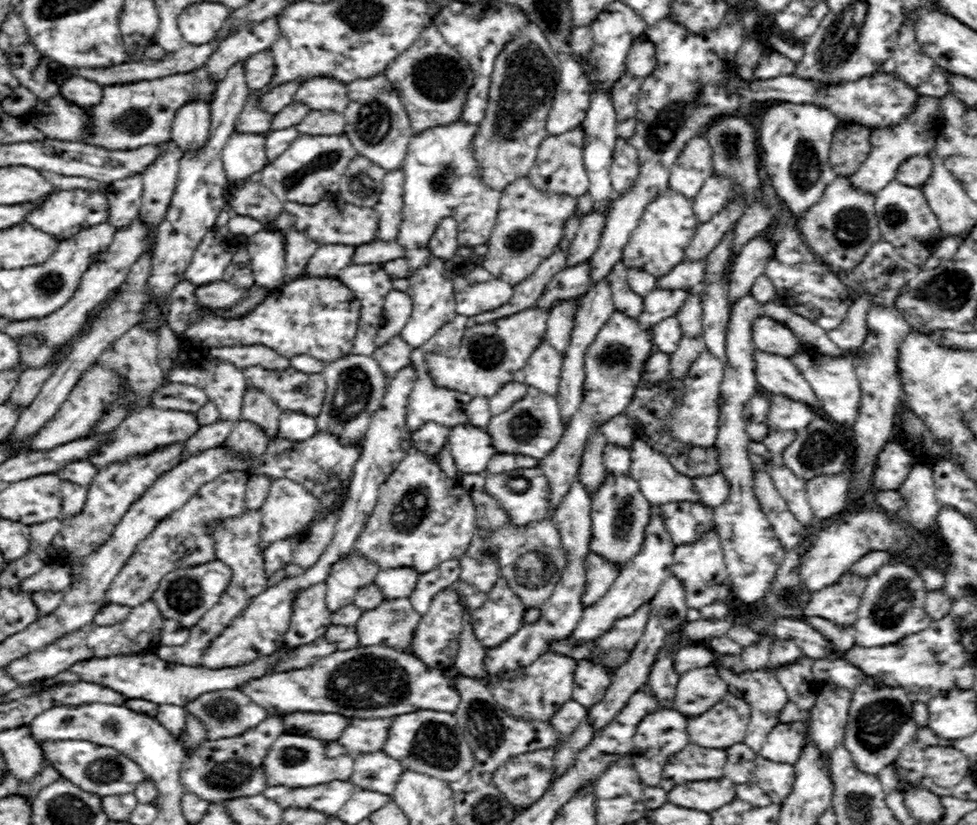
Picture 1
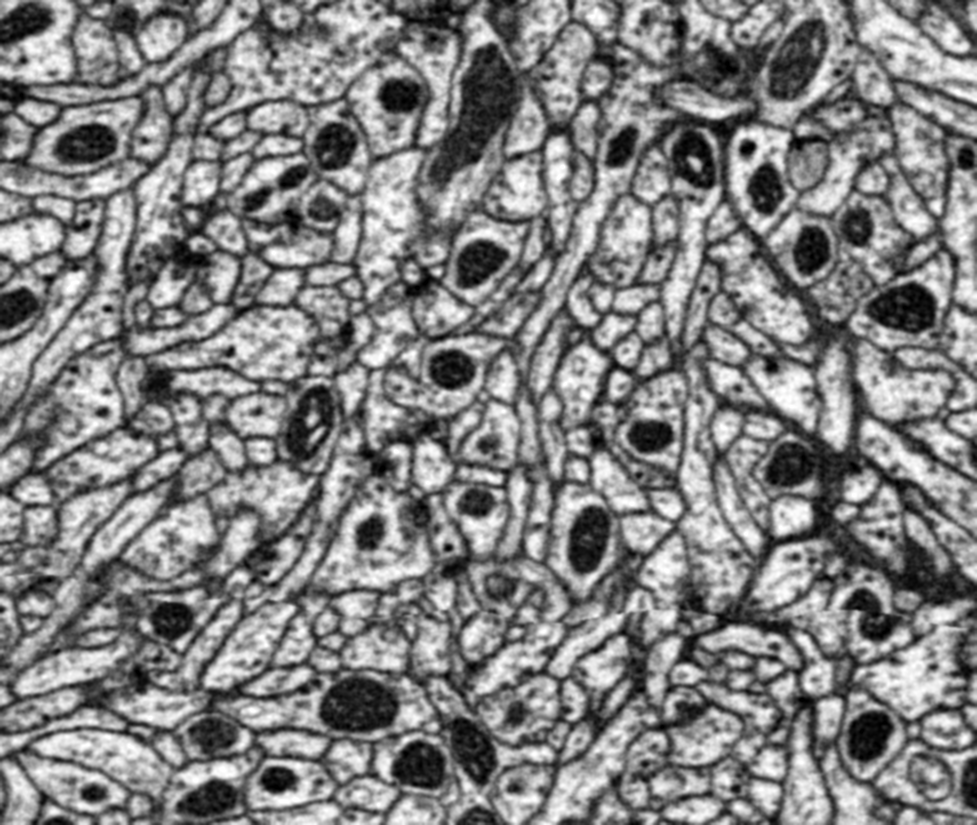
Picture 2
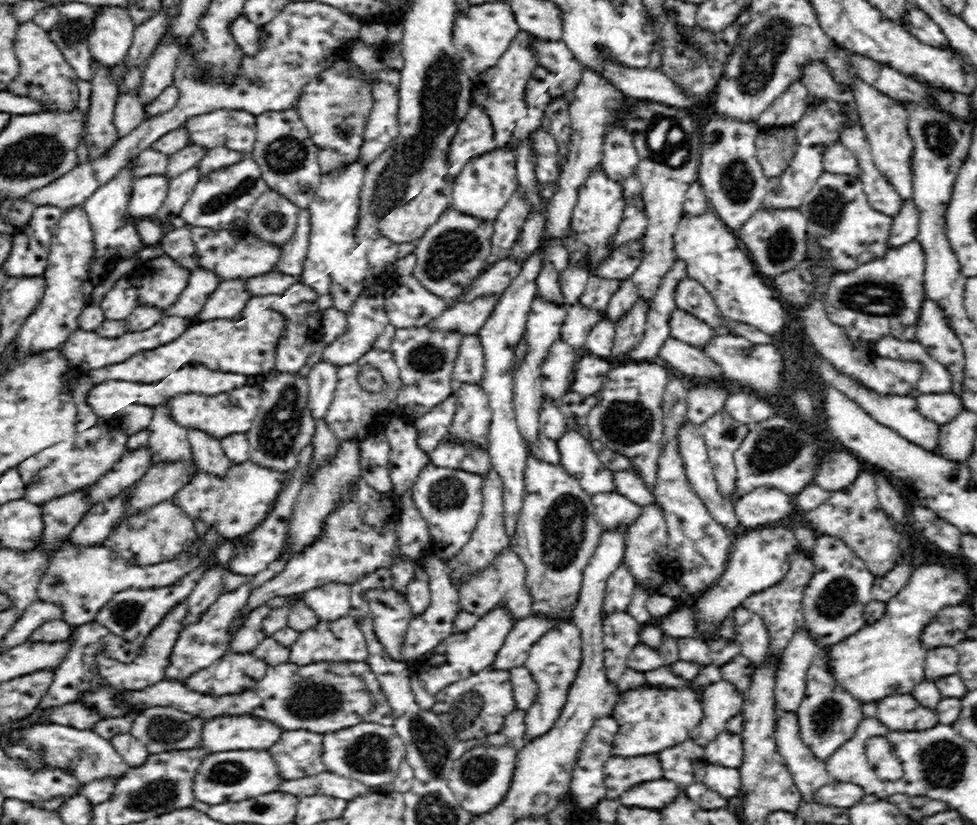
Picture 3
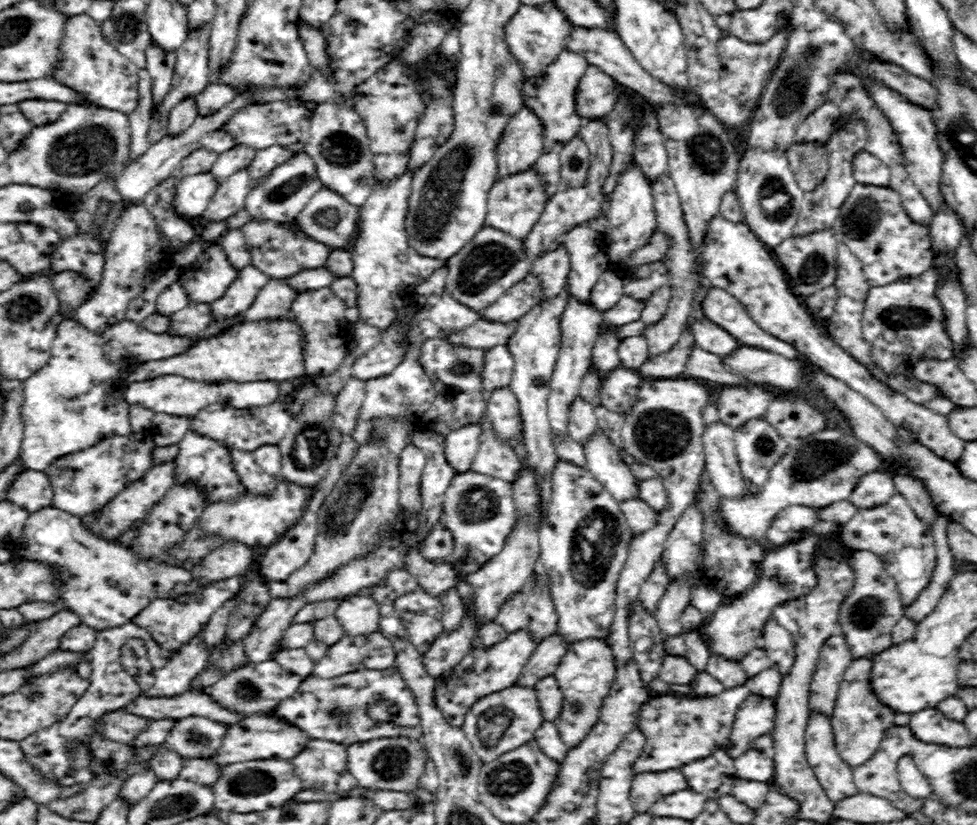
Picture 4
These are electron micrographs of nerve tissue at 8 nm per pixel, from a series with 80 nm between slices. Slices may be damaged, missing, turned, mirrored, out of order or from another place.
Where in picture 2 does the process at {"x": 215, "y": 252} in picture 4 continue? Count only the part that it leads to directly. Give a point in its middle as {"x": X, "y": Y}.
{"x": 217, "y": 272}

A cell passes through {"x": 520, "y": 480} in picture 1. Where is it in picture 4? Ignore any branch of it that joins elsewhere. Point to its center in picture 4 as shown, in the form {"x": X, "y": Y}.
{"x": 479, "y": 511}

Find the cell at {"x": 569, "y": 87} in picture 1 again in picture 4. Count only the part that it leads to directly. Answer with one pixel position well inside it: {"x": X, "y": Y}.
{"x": 518, "y": 149}

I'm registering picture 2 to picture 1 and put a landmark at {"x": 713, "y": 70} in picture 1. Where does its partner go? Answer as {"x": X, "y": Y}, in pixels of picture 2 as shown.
{"x": 675, "y": 86}

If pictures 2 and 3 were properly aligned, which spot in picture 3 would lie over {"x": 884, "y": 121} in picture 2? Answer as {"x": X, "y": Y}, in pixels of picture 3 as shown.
{"x": 857, "y": 106}

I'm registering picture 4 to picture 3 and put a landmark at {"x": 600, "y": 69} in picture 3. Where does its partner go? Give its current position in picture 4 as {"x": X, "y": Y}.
{"x": 639, "y": 82}

